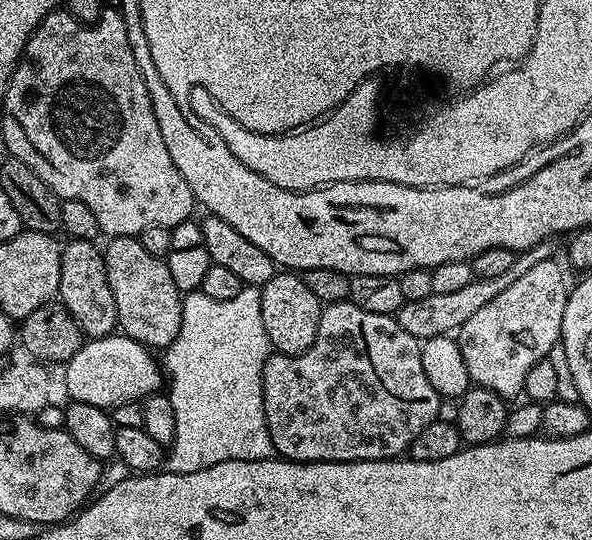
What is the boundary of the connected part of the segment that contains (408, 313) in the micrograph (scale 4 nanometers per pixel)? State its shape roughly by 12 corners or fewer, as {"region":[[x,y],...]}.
{"region":[[553,241],[518,252],[503,275],[474,277],[452,295],[406,301],[399,327],[419,342],[456,334],[495,295],[535,263]]}

